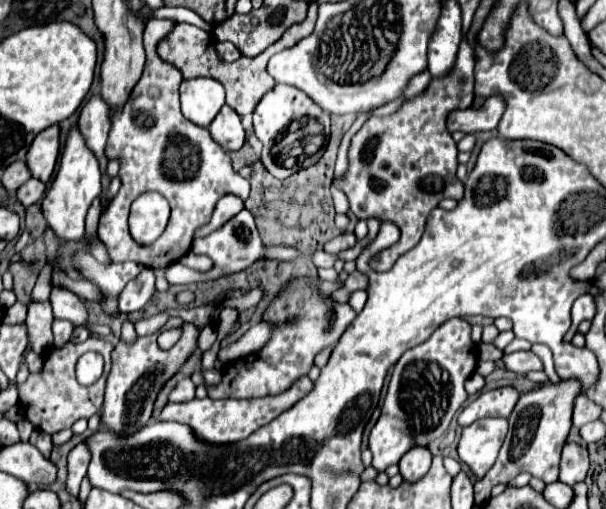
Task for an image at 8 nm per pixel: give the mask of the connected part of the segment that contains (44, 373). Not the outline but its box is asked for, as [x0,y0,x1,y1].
[17,337,113,435]

